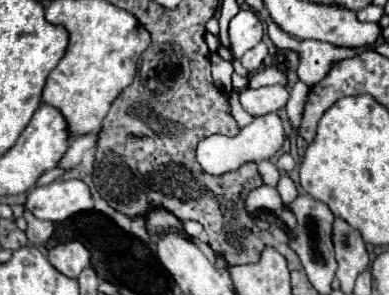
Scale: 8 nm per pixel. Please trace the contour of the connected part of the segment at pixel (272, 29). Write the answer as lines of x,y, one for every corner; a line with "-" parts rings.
268,18
268,34
272,42
280,50
294,50
300,56
300,66
298,66
298,78
308,84
310,88
318,84
334,64
352,58
360,52
360,48
342,48
318,40
296,40
282,32
270,18

